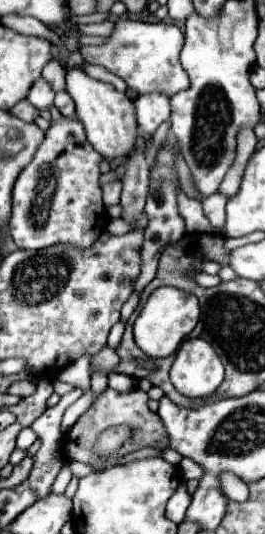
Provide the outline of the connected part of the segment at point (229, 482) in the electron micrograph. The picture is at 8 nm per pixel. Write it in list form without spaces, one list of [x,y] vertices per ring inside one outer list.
[[[221,473],[219,475],[221,479],[221,487],[225,489],[225,495],[229,495],[229,499],[233,501],[245,501],[249,491],[247,491],[247,485],[233,473]]]

